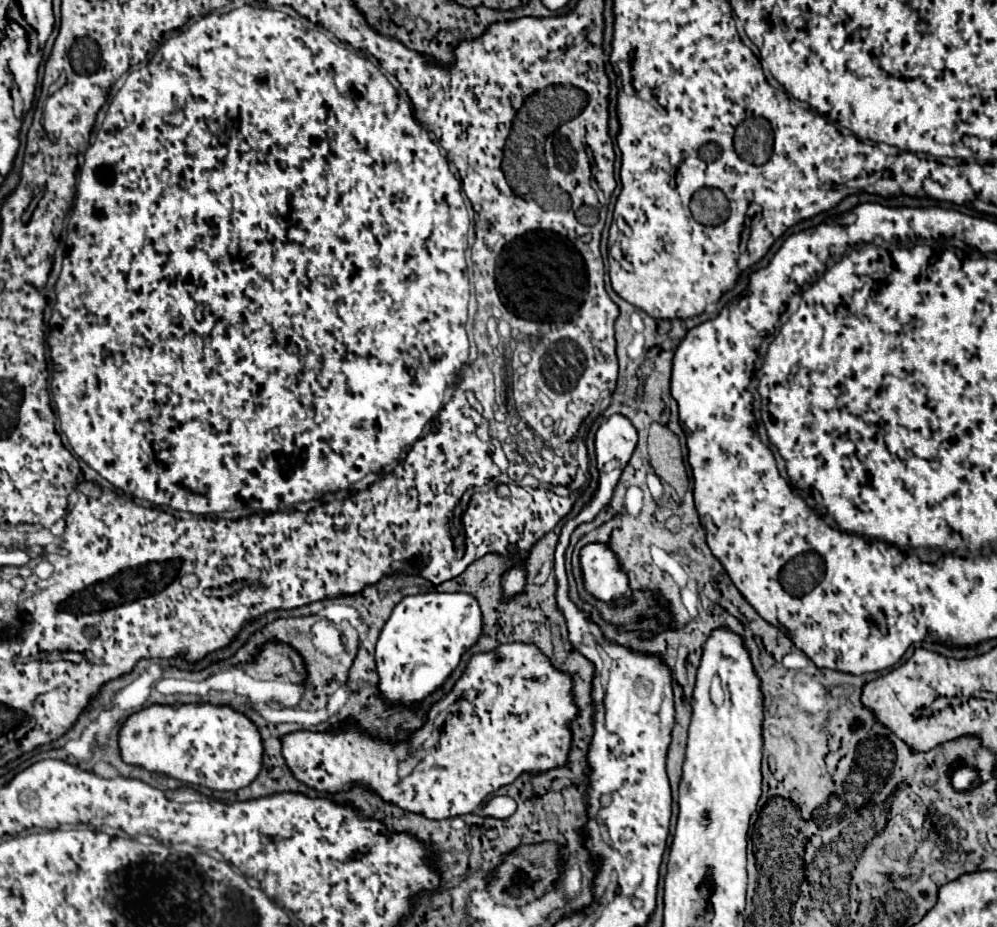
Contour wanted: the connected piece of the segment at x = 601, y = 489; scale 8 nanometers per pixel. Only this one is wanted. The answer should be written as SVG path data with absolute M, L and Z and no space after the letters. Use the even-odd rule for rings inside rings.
M615 414L615 416L607 418L607 420L599 426L599 430L597 430L597 434L595 434L595 454L597 454L599 484L597 484L597 490L593 492L589 504L575 516L575 526L581 524L581 522L587 522L587 520L591 520L591 518L595 518L595 514L609 504L611 494L613 494L613 488L617 486L619 476L621 476L623 468L627 466L633 450L635 450L635 444L637 444L637 430L635 430L635 426L633 426L625 416Z

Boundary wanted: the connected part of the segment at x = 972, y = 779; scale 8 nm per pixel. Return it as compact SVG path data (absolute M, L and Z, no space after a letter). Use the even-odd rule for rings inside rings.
M961 766L959 770L953 770L953 786L955 790L969 790L971 786L977 784L977 770L969 768L969 766Z

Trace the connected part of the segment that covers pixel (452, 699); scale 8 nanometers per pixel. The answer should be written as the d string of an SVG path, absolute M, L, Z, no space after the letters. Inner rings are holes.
M503 644L493 652L475 654L469 660L461 680L431 708L425 726L413 734L409 744L381 748L379 744L371 744L375 740L361 734L355 726L325 734L301 730L283 736L283 756L293 776L319 792L347 790L353 782L359 782L379 792L385 802L441 820L479 814L483 800L501 786L511 784L521 772L537 774L563 766L571 742L567 726L575 716L577 706L571 698L571 676L557 672L533 644ZM403 768L413 770L403 776Z

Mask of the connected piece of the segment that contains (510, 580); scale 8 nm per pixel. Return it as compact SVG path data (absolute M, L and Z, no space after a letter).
M523 566L513 568L513 570L507 574L505 582L503 582L505 598L511 598L511 596L519 594L519 592L523 590L523 586L525 586L525 570L523 570Z

